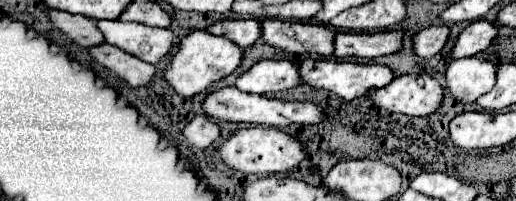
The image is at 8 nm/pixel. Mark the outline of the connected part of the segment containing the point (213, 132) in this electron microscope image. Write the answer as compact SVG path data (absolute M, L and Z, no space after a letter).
M206 115L194 117L184 129L184 137L194 147L200 147L200 149L208 149L220 137L220 133L222 133L222 129Z

